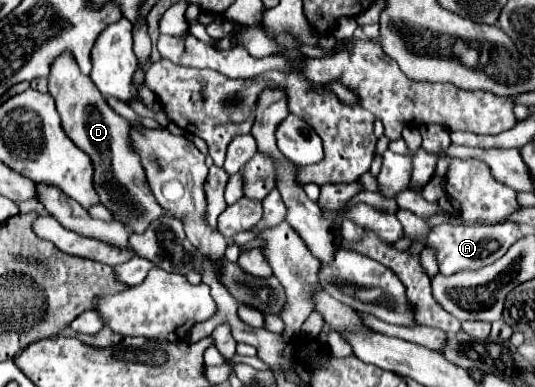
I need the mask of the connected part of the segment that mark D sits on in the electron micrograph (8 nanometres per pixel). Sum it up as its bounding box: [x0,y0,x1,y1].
[48,51,166,233]

